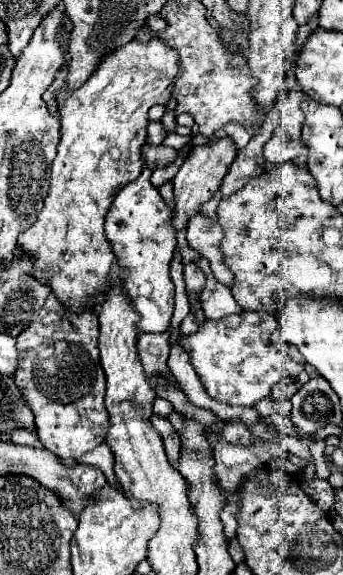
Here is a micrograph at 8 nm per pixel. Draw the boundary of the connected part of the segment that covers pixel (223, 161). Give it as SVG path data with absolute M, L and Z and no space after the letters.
M224 136L224 138L216 138L210 144L202 144L202 146L194 146L190 156L186 158L186 162L182 164L182 168L178 170L178 174L174 176L174 200L176 200L176 212L172 216L172 224L176 230L186 228L190 216L194 216L200 206L212 198L212 194L220 188L222 178L226 176L234 156L236 156L236 146L232 142L232 138Z

